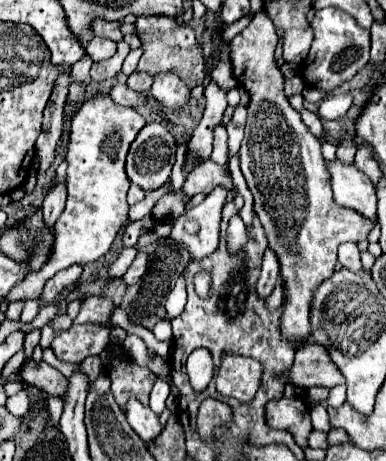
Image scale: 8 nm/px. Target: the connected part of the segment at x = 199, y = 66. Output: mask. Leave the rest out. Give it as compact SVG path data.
M138 16L136 20L138 38L142 40L142 58L134 72L148 72L150 76L156 76L156 72L176 72L188 88L194 88L202 84L204 74L208 74L208 64L202 54L202 46L196 42L194 30L176 18L170 16Z

